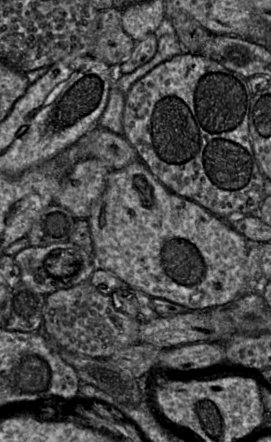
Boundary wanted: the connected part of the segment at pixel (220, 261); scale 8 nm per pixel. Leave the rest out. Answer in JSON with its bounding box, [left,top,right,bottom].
[88,159,250,311]

